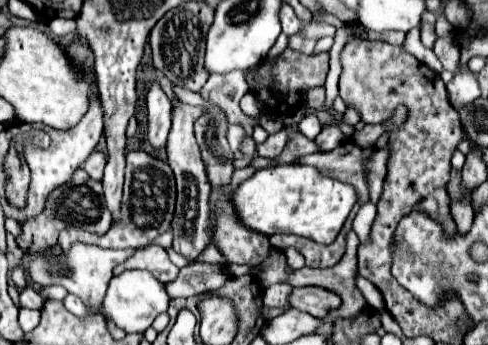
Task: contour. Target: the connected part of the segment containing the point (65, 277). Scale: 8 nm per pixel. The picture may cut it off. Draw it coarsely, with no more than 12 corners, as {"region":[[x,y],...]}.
{"region":[[73,244],[29,254],[33,284],[59,284],[97,310],[111,270],[135,250]]}

